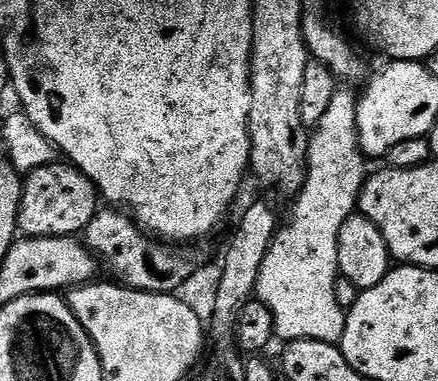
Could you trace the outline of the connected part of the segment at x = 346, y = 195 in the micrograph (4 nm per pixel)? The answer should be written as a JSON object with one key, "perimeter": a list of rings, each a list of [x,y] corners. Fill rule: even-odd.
{"perimeter":[[[339,87],[332,98],[324,118],[320,118],[317,128],[309,133],[310,145],[306,157],[306,180],[301,192],[293,197],[294,209],[290,212],[290,221],[285,221],[274,234],[270,252],[264,258],[258,275],[257,299],[265,302],[272,310],[274,330],[279,341],[319,340],[329,344],[338,344],[344,334],[346,312],[336,302],[336,282],[340,278],[338,271],[338,239],[340,226],[349,216],[355,215],[358,198],[366,185],[368,157],[362,151],[358,141],[358,101],[353,87]]]}

